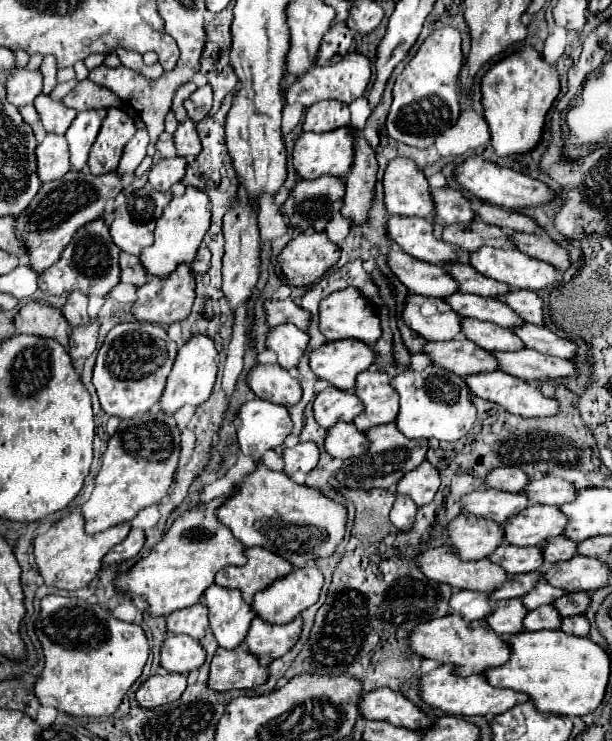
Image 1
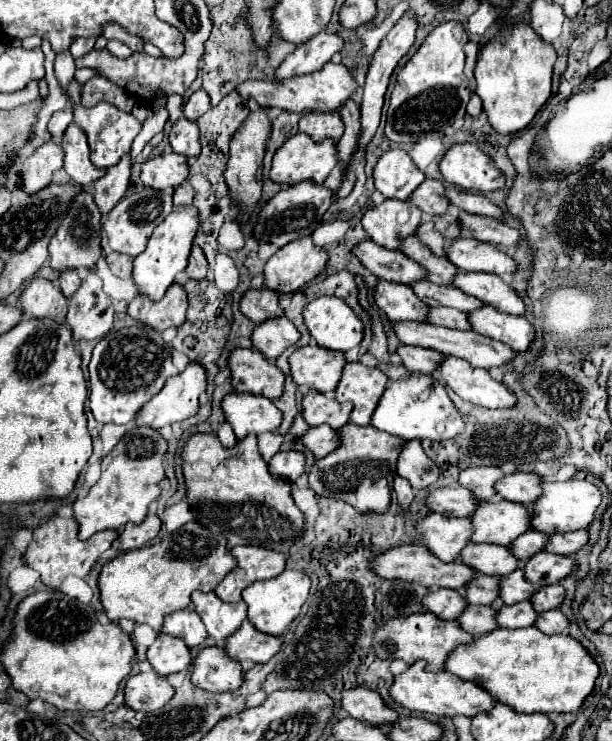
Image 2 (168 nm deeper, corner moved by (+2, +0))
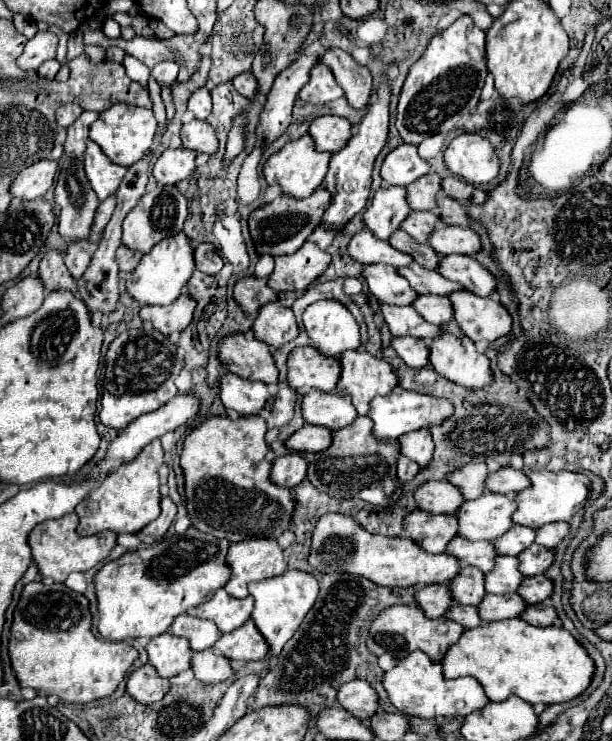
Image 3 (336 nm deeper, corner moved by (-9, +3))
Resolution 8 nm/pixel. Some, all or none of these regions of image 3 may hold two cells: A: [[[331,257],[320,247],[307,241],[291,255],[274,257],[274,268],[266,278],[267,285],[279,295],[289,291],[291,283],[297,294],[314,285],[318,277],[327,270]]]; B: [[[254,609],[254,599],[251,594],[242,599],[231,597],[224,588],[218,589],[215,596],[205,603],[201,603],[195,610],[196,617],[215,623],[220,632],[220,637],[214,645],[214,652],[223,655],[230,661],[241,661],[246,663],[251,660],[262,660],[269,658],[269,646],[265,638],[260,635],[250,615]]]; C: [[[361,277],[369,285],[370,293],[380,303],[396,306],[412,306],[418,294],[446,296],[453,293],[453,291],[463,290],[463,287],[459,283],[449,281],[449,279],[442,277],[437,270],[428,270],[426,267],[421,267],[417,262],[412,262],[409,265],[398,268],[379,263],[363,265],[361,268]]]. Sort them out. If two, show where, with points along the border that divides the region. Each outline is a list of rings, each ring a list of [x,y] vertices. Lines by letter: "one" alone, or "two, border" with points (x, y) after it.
A: one
B: two, border (249, 617), (241, 626), (220, 634)
C: two, border (396, 268), (397, 272), (417, 294)

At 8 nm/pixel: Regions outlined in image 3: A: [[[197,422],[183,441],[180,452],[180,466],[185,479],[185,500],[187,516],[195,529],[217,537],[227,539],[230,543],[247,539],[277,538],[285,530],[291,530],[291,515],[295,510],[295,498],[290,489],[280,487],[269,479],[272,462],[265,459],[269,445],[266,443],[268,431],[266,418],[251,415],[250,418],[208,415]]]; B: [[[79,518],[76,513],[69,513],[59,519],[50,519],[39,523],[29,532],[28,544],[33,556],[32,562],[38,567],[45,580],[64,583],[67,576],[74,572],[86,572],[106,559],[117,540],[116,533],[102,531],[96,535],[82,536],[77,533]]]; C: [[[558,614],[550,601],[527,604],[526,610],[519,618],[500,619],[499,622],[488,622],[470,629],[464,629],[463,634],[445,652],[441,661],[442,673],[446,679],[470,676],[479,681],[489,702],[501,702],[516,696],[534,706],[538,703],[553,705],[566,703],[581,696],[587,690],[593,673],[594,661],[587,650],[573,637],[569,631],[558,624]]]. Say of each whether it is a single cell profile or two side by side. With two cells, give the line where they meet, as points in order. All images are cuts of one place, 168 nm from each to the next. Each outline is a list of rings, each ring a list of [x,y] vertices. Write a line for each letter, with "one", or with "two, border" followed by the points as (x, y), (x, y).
A: one
B: one
C: two, border (519, 618), (539, 626), (557, 625)

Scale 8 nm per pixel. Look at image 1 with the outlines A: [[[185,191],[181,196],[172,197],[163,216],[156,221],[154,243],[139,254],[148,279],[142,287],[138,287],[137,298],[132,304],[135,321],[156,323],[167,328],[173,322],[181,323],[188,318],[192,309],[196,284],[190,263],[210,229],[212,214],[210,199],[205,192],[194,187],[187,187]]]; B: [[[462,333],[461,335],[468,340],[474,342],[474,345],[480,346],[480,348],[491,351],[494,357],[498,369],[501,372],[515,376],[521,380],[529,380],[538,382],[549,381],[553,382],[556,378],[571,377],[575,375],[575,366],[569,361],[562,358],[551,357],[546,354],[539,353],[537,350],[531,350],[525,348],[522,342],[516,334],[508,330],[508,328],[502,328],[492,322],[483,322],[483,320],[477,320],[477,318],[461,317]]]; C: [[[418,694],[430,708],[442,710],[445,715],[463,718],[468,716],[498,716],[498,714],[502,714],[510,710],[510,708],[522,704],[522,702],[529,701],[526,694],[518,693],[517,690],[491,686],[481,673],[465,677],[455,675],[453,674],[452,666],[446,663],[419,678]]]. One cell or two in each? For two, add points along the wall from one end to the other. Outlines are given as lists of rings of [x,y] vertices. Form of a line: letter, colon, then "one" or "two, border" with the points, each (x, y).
A: two, border (189, 265), (180, 264), (166, 277), (148, 277)
B: two, border (524, 348), (508, 351), (491, 351)
C: one

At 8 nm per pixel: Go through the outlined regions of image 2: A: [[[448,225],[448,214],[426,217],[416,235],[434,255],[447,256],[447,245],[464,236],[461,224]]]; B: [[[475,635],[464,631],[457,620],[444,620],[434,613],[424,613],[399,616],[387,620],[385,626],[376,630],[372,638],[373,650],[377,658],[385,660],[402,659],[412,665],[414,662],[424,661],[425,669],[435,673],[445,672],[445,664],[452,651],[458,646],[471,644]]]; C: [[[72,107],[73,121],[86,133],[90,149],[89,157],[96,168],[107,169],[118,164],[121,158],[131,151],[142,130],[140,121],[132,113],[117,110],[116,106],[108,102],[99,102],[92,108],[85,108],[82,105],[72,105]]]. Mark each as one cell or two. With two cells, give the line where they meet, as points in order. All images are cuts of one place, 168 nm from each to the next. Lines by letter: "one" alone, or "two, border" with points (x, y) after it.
A: one
B: one
C: one

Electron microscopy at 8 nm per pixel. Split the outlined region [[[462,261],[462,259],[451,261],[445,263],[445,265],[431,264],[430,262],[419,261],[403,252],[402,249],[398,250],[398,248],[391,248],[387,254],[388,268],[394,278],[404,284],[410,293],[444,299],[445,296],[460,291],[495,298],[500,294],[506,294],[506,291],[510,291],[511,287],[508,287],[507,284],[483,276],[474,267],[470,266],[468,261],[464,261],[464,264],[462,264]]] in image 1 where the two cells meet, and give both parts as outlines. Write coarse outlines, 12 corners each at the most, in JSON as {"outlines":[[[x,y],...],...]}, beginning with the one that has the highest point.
{"outlines":[[[391,248],[387,265],[410,293],[444,299],[459,291],[445,265]],[[460,259],[445,263],[460,292],[495,298],[511,287]]]}

